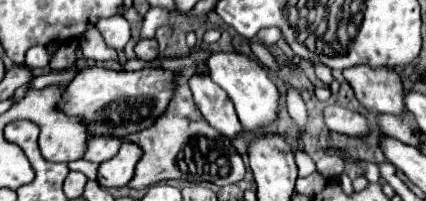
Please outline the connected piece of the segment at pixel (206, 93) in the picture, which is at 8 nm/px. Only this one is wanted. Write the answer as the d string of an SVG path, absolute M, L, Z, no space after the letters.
M198 74L192 76L190 90L194 94L196 106L200 108L202 116L212 128L216 128L220 134L224 134L230 140L238 138L244 132L240 126L240 120L236 118L232 100L208 76L198 76Z

